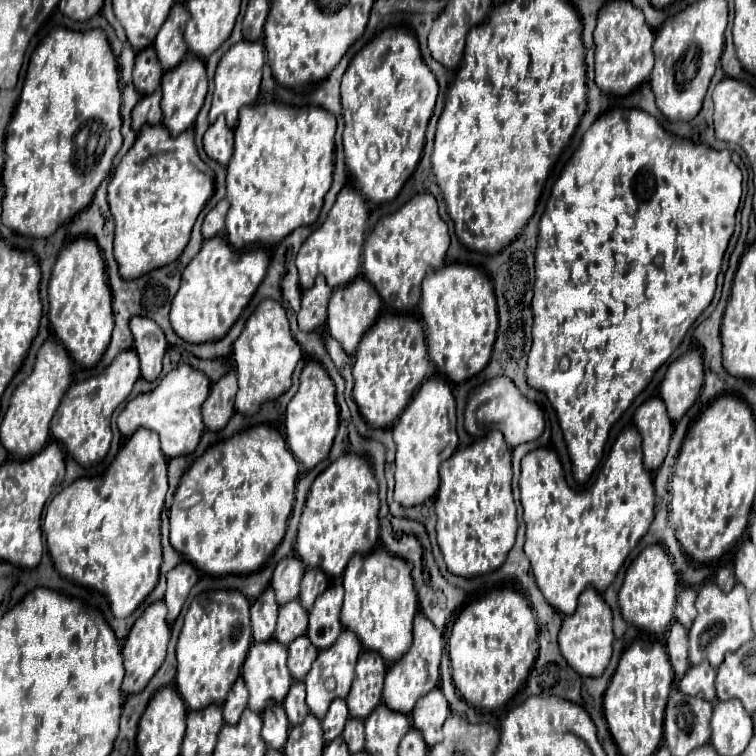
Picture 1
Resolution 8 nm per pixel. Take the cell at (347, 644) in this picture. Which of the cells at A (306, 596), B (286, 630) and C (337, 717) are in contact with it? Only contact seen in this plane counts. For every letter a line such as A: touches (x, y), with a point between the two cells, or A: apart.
A: apart
B: apart
C: touches (330, 705)

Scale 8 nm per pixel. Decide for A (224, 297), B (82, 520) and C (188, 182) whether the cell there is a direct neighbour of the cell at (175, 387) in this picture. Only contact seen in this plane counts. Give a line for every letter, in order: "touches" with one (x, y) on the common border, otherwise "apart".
A: apart
B: touches (157, 435)
C: apart

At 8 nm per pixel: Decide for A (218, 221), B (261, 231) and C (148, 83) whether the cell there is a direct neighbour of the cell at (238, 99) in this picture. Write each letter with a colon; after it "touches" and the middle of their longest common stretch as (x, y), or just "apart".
A: apart
B: touches (240, 109)
C: apart

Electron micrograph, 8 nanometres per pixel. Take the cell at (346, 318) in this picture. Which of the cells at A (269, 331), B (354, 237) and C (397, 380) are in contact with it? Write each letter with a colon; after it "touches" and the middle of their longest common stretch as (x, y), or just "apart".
A: apart
B: touches (348, 283)
C: touches (363, 335)

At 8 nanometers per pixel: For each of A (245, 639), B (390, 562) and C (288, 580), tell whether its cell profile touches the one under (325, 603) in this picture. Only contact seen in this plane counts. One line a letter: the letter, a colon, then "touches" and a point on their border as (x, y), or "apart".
A: apart
B: touches (342, 603)
C: apart

